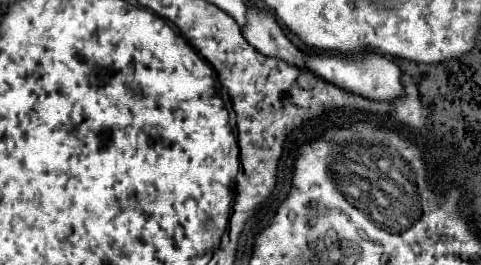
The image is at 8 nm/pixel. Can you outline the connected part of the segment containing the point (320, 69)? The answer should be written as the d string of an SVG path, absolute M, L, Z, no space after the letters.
M364 53L364 57L360 59L346 59L346 57L306 57L308 61L308 69L312 73L316 73L318 77L322 77L328 83L334 83L336 87L360 95L364 99L370 101L396 101L400 97L404 97L404 85L402 85L402 71L396 63L388 61L386 57L380 57L376 53Z

